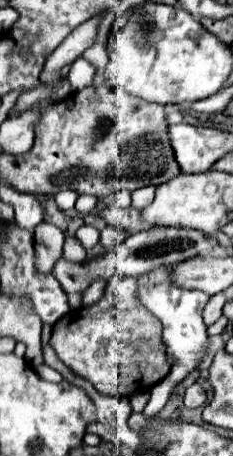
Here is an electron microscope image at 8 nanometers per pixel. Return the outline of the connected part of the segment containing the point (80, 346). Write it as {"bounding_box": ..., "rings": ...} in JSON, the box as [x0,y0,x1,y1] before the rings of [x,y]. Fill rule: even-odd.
{"bounding_box":[51,277,171,395],"rings":[[[113,277],[107,285],[105,297],[99,303],[69,311],[63,321],[53,325],[51,347],[71,371],[93,383],[93,387],[103,395],[119,395],[117,365],[123,351],[131,347],[133,353],[145,353],[145,391],[149,391],[153,385],[163,381],[171,369],[161,343],[162,329],[159,319],[139,301],[137,281],[131,277]],[[143,345],[143,350],[135,349]]]}

